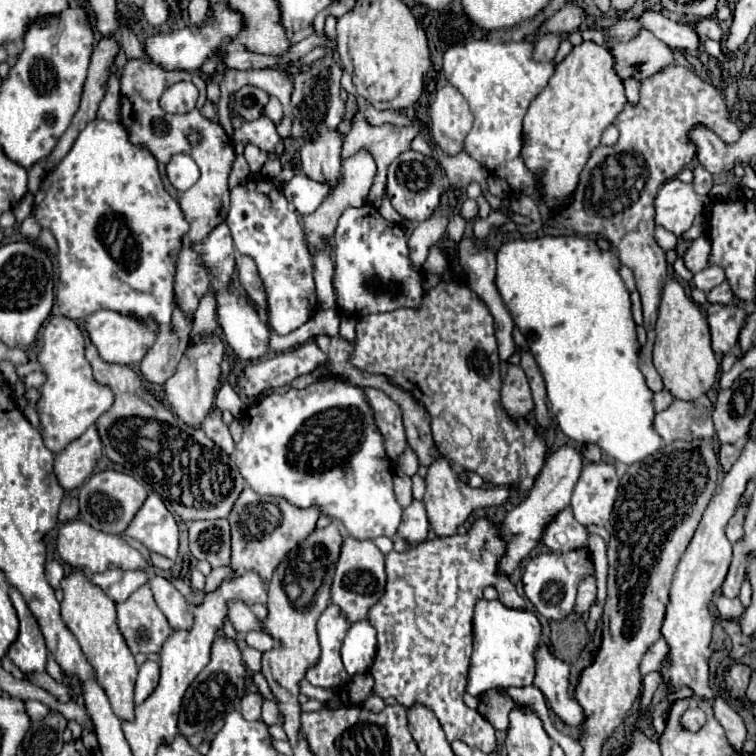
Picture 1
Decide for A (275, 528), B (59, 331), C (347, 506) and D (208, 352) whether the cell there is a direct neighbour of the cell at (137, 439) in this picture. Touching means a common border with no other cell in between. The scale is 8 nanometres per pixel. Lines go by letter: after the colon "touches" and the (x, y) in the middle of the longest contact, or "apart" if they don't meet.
A: touches (235, 501)
B: touches (98, 383)
C: touches (239, 471)
D: touches (179, 418)

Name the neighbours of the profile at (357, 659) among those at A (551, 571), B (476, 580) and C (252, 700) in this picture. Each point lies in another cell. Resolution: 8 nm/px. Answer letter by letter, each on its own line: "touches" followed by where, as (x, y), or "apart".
A: apart
B: touches (376, 643)
C: apart

